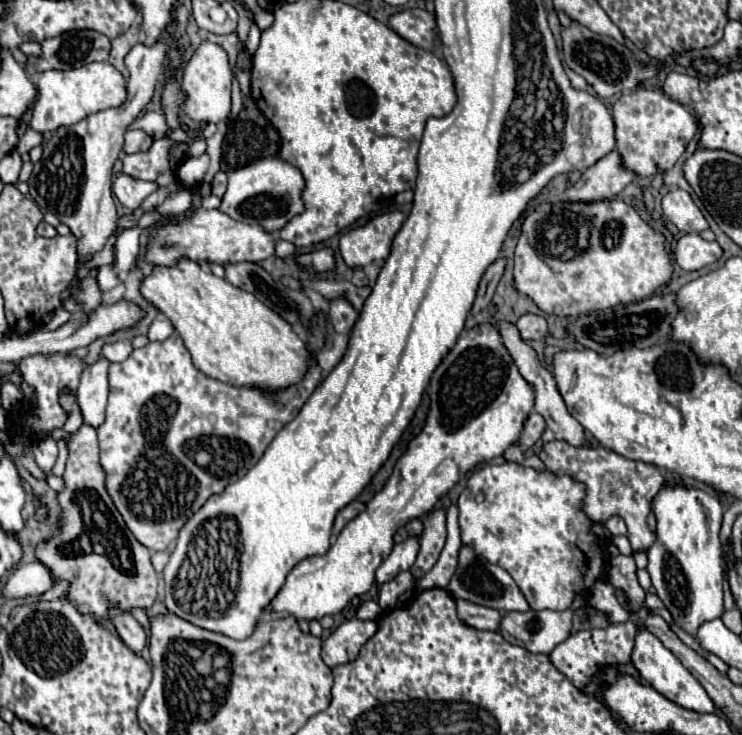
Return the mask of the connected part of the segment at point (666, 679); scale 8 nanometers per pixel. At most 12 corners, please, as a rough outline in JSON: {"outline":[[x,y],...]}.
{"outline":[[646,627],[632,663],[660,695],[714,713],[696,677]]}

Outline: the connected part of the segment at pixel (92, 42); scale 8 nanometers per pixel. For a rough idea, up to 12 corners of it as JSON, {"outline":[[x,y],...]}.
{"outline":[[68,31],[42,43],[40,71],[76,69],[110,57],[98,31]]}

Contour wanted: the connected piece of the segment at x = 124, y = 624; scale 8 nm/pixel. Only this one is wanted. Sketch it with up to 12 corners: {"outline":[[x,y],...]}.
{"outline":[[112,613],[124,645],[140,655],[148,643],[146,631],[130,613]]}

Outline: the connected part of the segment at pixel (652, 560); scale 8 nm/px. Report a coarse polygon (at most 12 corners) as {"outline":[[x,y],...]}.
{"outline":[[664,487],[648,573],[672,623],[724,613],[722,503]]}

